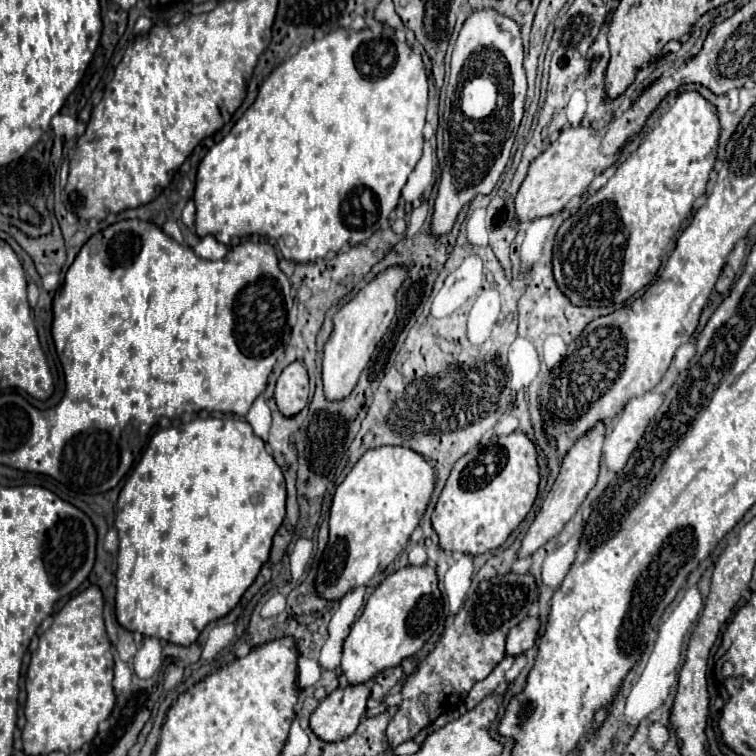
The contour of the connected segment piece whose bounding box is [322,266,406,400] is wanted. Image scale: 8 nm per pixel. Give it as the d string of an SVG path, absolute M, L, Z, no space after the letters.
M394 266L376 276L366 288L362 288L336 316L334 316L334 332L324 346L324 362L322 362L322 382L324 382L324 398L326 400L344 400L348 392L356 386L360 372L366 368L376 344L386 334L390 320L396 312L396 290L400 288L406 276L404 266Z

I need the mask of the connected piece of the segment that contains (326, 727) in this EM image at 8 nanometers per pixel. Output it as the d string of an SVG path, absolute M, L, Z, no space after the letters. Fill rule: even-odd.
M348 684L330 692L310 716L312 732L324 742L348 738L360 724L370 692L366 684Z

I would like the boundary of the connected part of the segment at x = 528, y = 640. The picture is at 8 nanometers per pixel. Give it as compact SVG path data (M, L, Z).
M528 616L526 620L522 620L522 622L520 622L516 628L512 628L510 634L508 634L506 654L518 656L518 654L530 650L530 648L536 644L538 630L540 630L540 620L538 620L538 616Z

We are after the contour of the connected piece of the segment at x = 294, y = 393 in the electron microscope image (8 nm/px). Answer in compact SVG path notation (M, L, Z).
M292 362L282 370L274 400L284 416L296 416L308 404L308 374L302 362Z

